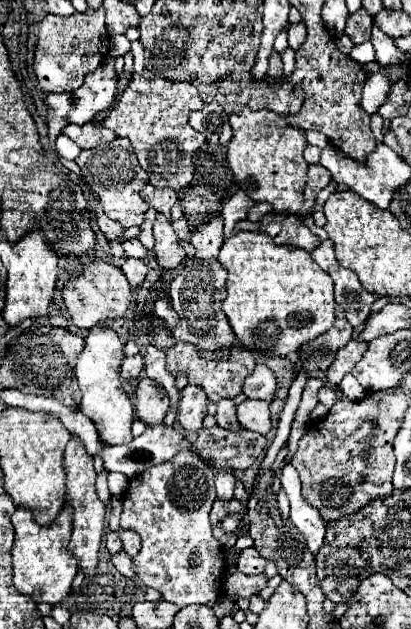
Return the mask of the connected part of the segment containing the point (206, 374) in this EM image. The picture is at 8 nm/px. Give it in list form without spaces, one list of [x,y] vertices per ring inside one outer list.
[[[176,340],[174,346],[166,348],[166,368],[168,372],[178,378],[180,374],[184,374],[188,378],[188,384],[196,384],[200,386],[206,396],[212,402],[218,402],[220,398],[234,398],[242,392],[242,384],[246,380],[246,376],[254,370],[256,366],[256,358],[252,356],[252,352],[248,352],[242,346],[230,346],[230,356],[224,358],[204,358],[202,350],[190,342],[184,340]]]

